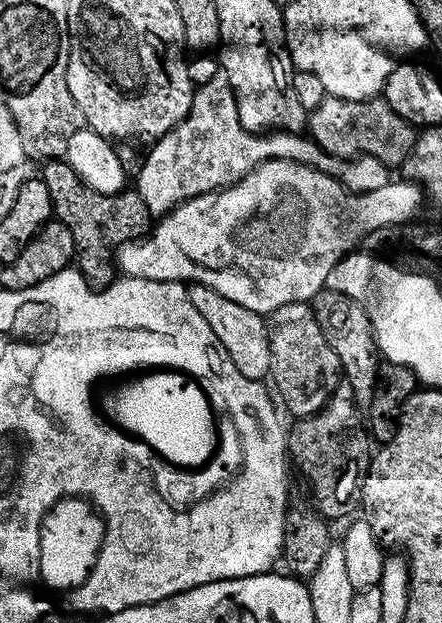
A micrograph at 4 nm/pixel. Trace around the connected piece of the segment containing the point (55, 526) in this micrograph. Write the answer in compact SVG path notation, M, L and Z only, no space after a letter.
M76 495L57 500L41 523L41 541L36 566L39 580L41 576L42 582L57 592L68 593L78 588L89 577L93 563L101 553L104 540L105 521L88 499Z

